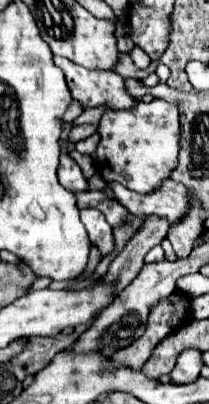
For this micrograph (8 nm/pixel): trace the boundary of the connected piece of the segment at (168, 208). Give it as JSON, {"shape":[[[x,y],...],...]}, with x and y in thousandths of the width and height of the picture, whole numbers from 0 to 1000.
{"shape":[[[785,443],[766,463],[746,463],[727,478],[651,478],[632,468],[603,468],[574,453],[517,448],[507,463],[545,478],[545,488],[632,527],[632,532],[766,532],[794,537],[813,552],[861,547],[900,522],[909,478],[861,453],[833,453],[813,443]]]}

